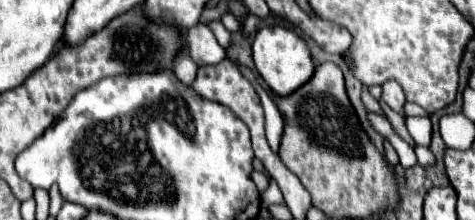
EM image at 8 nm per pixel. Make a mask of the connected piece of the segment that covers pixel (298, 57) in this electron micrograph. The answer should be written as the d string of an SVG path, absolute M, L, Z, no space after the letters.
M284 25L262 27L252 39L252 55L256 63L256 71L266 81L266 85L278 95L290 95L300 85L304 85L314 73L314 59L308 43Z

